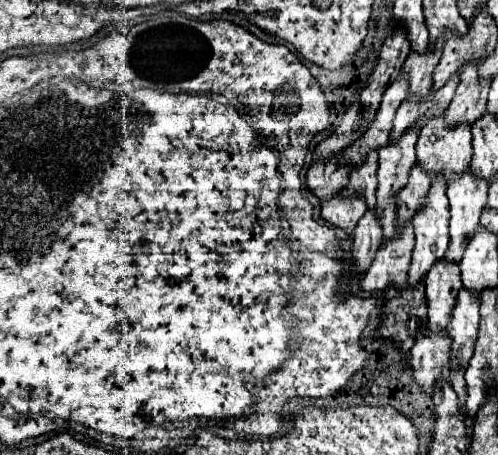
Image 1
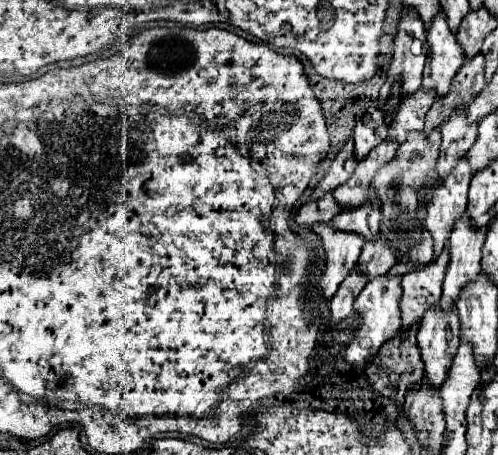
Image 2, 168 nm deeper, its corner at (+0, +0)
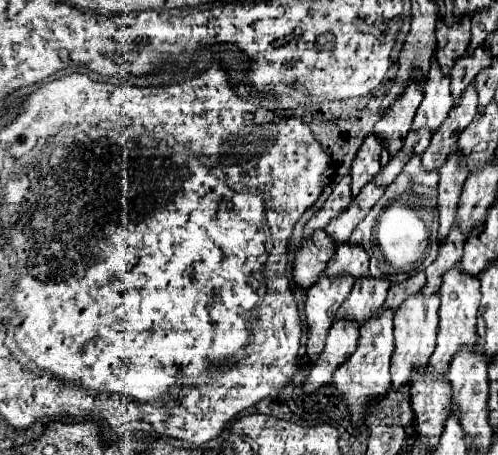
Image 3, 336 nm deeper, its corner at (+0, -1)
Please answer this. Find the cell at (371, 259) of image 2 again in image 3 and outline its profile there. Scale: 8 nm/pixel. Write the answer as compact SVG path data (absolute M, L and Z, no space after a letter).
M365 275L363 279L355 279L355 285L349 293L349 299L339 307L337 317L339 319L355 319L365 321L375 311L381 309L387 297L387 289L391 287L389 279L377 279L371 275Z

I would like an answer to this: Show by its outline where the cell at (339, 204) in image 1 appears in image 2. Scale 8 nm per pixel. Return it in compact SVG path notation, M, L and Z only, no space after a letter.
M331 224L315 226L313 232L321 238L321 246L325 252L325 270L317 280L309 280L309 286L317 290L317 296L331 300L339 284L357 264L363 242L361 238L357 238L357 234L335 232Z

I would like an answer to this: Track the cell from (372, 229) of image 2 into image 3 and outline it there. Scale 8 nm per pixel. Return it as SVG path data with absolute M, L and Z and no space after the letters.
M341 243L341 247L335 247L335 255L327 263L325 273L329 277L341 275L341 273L349 273L353 277L367 275L369 273L369 253L355 243Z

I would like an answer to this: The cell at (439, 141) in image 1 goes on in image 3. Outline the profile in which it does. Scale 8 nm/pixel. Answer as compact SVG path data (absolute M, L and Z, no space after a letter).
M457 223L451 227L449 235L439 243L439 255L437 259L425 269L427 275L427 285L423 287L425 295L431 295L433 291L439 291L441 287L441 277L447 269L453 267L463 255L463 239L461 239L461 229L457 229Z

